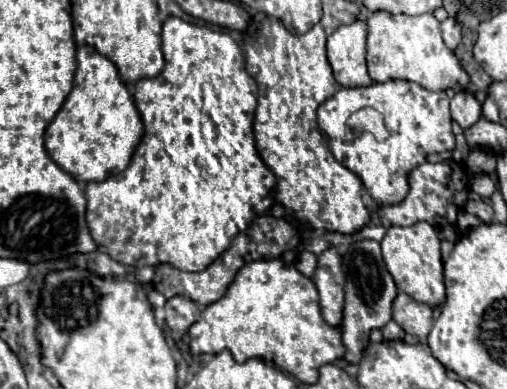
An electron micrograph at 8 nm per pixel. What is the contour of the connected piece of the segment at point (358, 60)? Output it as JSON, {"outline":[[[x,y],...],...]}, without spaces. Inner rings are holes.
{"outline":[[[364,20],[340,26],[326,44],[328,62],[334,70],[334,78],[340,86],[356,88],[372,84],[366,70],[366,34],[368,26]]]}

